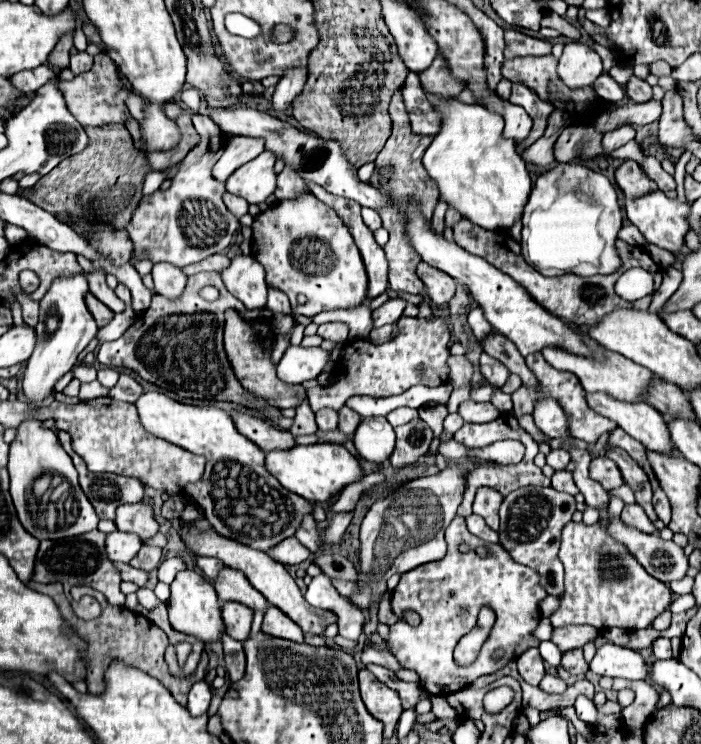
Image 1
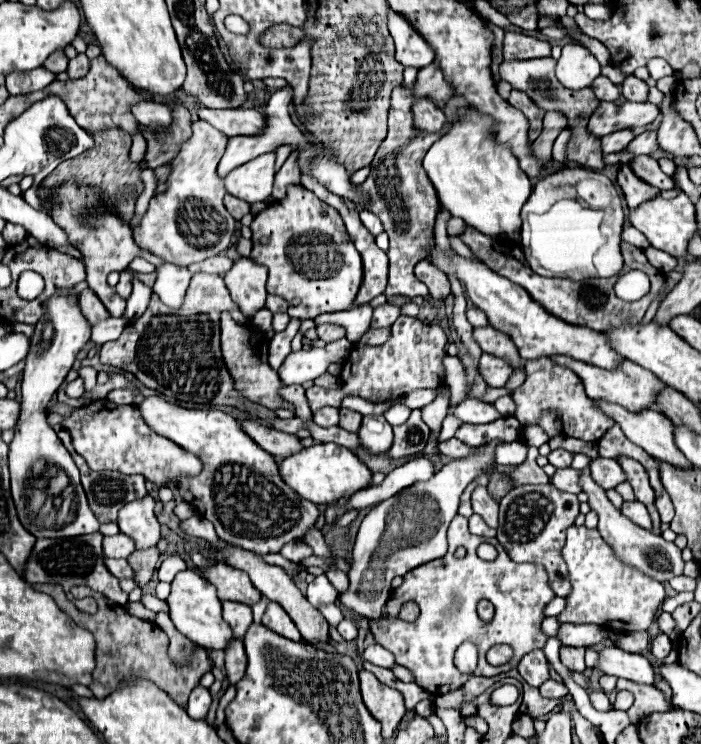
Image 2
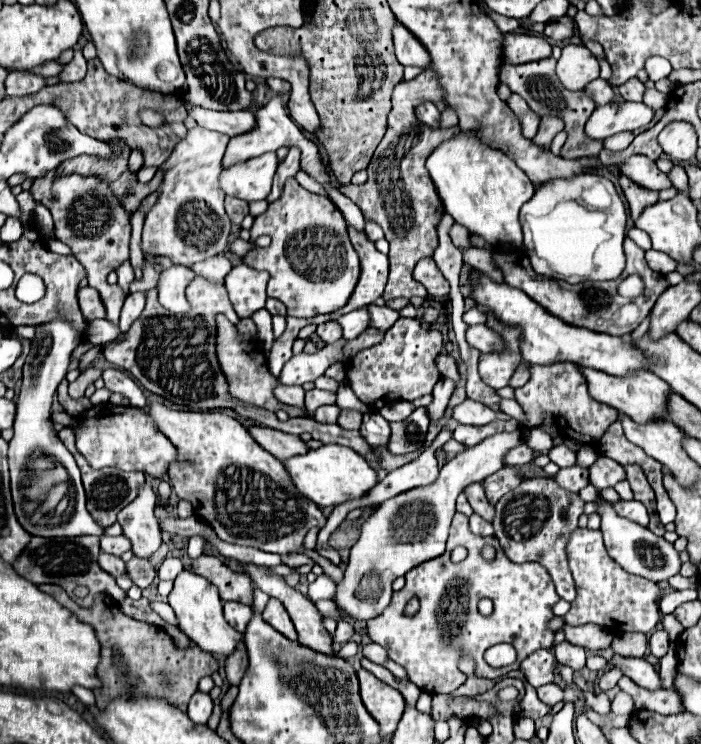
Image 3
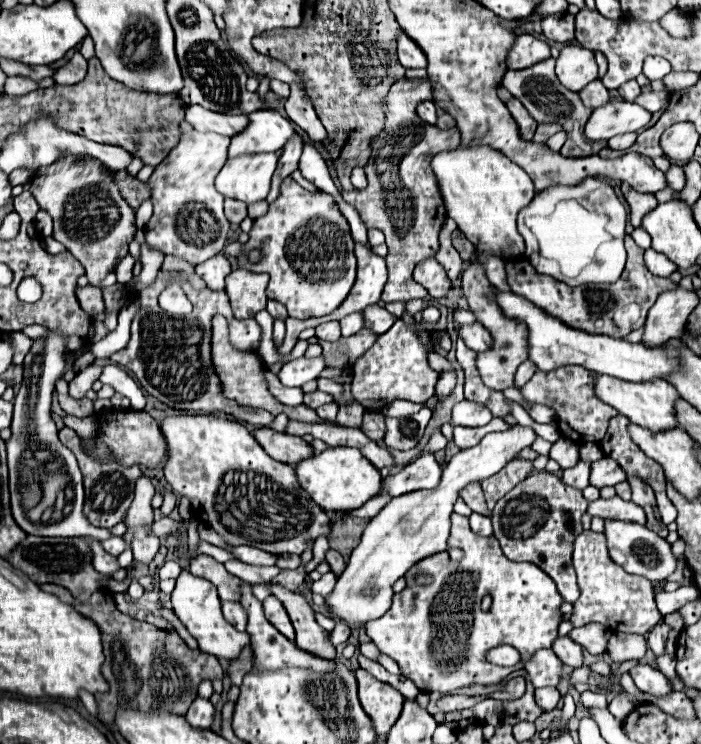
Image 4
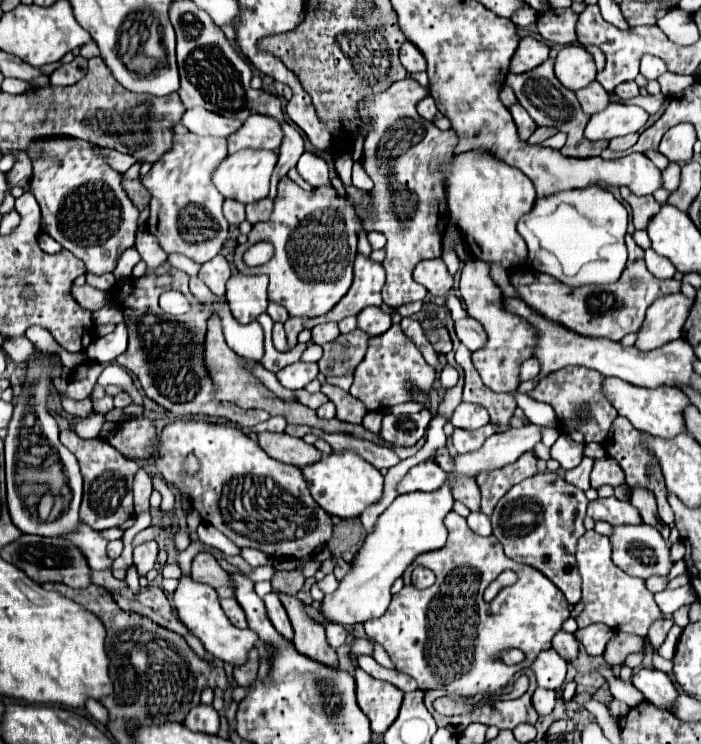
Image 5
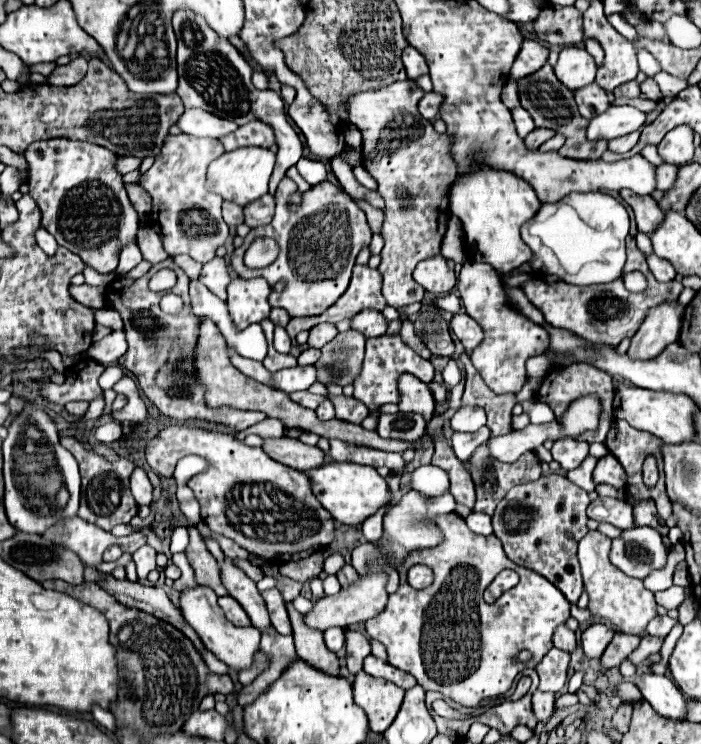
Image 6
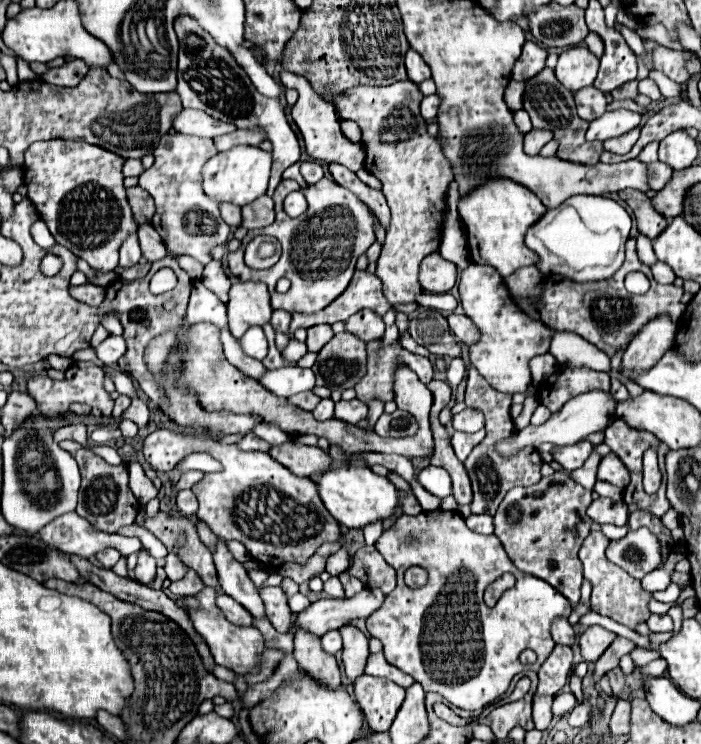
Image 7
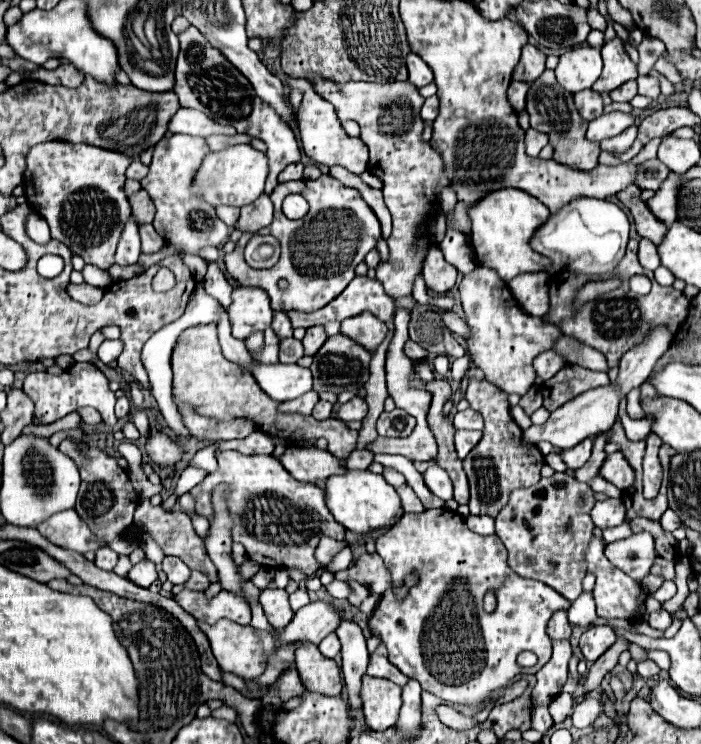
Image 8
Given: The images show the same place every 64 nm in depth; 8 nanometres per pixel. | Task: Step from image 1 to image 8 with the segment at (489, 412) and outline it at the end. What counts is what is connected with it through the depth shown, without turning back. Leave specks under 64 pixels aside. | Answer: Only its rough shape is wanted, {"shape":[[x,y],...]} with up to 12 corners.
{"shape":[[468,408],[454,416],[458,430],[482,430],[480,412]]}

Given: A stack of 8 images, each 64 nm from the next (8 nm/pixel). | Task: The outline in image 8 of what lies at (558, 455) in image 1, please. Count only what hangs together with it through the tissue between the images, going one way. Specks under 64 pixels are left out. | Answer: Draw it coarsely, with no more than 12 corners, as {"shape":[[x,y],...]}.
{"shape":[[592,440],[562,450],[560,458],[570,470],[586,464]]}

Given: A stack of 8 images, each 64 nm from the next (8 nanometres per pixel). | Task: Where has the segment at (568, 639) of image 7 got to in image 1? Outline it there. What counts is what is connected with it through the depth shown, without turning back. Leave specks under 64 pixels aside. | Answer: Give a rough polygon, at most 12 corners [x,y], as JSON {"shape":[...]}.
{"shape":[[582,650],[564,652],[562,667],[570,674],[586,674]]}

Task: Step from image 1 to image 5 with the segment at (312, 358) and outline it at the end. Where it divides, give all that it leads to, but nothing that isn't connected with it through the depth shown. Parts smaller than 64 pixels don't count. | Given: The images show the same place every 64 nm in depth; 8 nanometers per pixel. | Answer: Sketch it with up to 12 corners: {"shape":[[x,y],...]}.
{"shape":[[294,362],[276,372],[288,390],[302,390],[318,376],[318,362]]}

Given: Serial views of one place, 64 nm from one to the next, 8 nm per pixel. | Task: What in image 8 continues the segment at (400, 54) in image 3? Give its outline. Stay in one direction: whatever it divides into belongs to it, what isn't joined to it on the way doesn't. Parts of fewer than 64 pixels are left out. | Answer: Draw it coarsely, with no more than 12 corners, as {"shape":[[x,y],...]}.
{"shape":[[418,54],[406,58],[408,82],[422,88],[432,82],[432,70]]}

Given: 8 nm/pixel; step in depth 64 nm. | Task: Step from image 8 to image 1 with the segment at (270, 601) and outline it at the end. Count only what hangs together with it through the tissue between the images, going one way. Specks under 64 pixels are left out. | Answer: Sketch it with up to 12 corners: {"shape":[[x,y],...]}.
{"shape":[[276,606],[266,610],[262,632],[274,638],[304,642],[296,626]]}

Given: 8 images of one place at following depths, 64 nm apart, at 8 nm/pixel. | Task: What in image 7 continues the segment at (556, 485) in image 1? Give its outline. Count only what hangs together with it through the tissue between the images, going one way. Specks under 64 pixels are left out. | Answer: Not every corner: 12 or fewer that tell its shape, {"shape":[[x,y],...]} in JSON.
{"shape":[[592,452],[580,470],[572,470],[570,478],[592,490],[596,470],[602,456]]}

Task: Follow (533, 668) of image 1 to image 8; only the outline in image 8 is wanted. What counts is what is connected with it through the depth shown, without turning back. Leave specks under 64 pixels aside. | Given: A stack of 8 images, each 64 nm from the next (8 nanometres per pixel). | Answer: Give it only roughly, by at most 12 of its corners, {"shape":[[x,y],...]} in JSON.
{"shape":[[554,640],[554,654],[536,674],[532,710],[550,704],[568,678],[570,642]]}

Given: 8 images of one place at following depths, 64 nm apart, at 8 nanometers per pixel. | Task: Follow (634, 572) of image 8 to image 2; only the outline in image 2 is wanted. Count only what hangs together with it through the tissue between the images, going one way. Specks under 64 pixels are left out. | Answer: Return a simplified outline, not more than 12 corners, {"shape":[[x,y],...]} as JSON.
{"shape":[[588,472],[582,492],[616,556],[668,582],[682,576],[674,542],[624,518]]}

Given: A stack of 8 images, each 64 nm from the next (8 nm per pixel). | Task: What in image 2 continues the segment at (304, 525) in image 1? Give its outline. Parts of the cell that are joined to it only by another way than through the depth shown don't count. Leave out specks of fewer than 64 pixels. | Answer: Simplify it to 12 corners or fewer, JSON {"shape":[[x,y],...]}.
{"shape":[[316,526],[306,530],[302,542],[316,556],[332,556]]}

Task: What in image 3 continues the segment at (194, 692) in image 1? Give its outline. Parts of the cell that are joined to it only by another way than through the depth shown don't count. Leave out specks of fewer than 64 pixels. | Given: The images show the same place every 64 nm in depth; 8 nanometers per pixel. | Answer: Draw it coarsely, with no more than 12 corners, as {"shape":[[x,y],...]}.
{"shape":[[196,692],[188,704],[188,716],[206,724],[212,714],[212,698]]}

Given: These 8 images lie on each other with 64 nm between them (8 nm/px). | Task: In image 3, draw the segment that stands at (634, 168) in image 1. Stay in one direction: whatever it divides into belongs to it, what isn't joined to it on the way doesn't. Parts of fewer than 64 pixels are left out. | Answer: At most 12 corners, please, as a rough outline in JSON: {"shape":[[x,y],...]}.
{"shape":[[620,176],[620,186],[636,220],[644,206],[658,200],[656,190],[636,186],[630,178]]}

